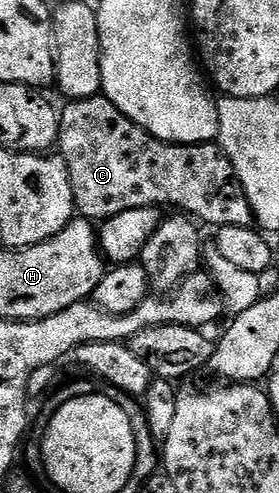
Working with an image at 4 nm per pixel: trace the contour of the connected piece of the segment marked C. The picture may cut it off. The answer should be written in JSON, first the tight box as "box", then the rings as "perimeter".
{"box":[56,95,255,227],"perimeter":[[[105,95],[72,101],[63,106],[58,119],[56,149],[68,167],[74,208],[83,218],[101,223],[120,215],[120,211],[132,211],[136,207],[152,209],[175,205],[178,208],[175,210],[197,219],[203,226],[251,227],[255,224],[248,195],[238,182],[234,164],[226,158],[221,145],[177,145],[171,141],[156,139],[148,131],[134,125],[132,119],[125,117]]]}

